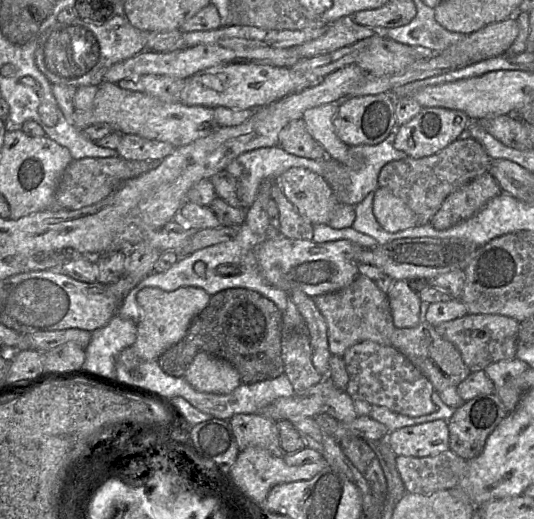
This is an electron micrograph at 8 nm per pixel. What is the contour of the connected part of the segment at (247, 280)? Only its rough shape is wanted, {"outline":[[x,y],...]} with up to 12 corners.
{"outline":[[244,223],[234,239],[153,271],[138,290],[246,288],[283,312],[290,295],[261,275],[262,238]]}

